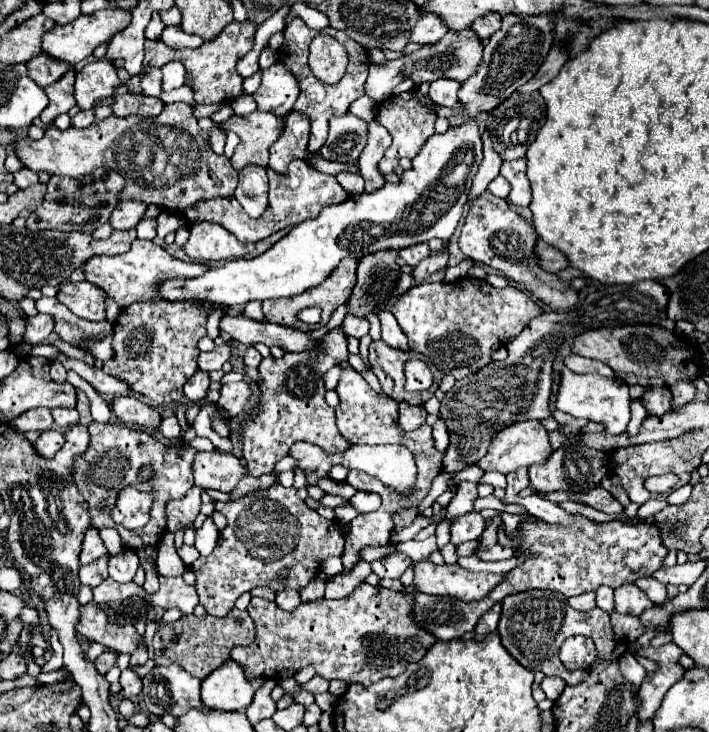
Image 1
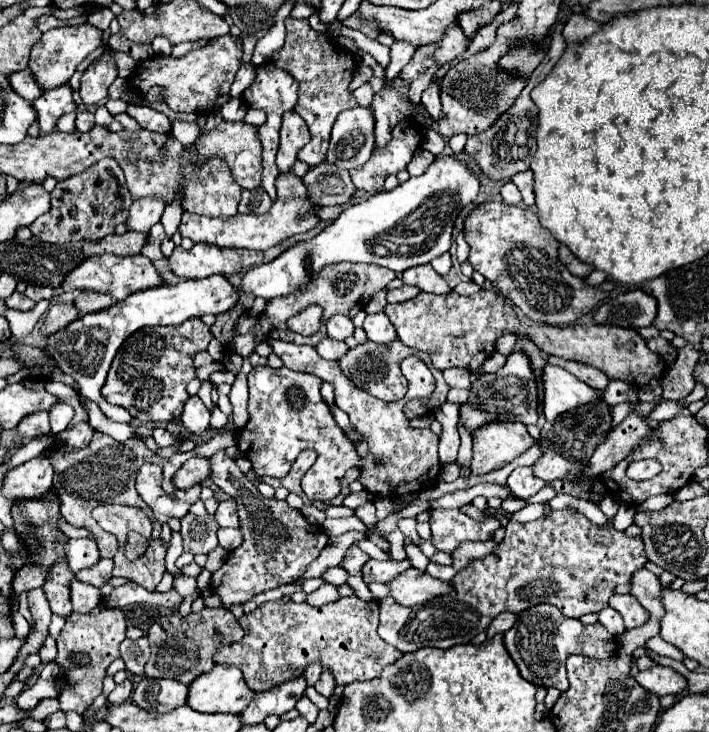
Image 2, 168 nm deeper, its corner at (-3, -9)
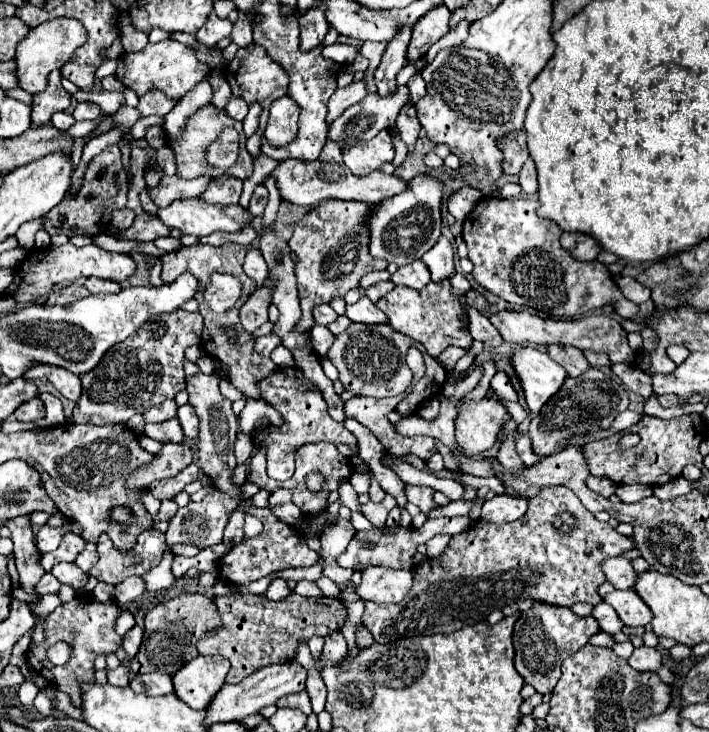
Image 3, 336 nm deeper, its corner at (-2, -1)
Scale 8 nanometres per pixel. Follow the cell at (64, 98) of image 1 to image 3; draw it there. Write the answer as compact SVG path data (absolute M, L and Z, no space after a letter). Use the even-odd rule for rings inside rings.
M60 71L50 73L48 87L42 93L34 95L34 107L32 107L32 123L34 125L46 125L50 123L50 117L56 111L64 111L70 105L70 93L60 83Z

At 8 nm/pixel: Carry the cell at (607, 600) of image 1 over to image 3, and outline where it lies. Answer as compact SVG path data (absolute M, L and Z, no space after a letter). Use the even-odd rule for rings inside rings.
M600 603L594 607L592 617L598 621L600 629L606 633L620 633L624 623L620 623L616 611L612 611L612 607L608 607L608 603Z

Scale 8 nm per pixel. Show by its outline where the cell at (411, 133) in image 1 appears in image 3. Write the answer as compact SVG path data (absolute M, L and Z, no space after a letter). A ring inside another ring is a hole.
M388 129L380 131L374 139L366 143L342 151L346 167L358 177L370 175L372 171L380 169L384 163L390 163L394 159L394 153L396 153L394 137L390 135Z

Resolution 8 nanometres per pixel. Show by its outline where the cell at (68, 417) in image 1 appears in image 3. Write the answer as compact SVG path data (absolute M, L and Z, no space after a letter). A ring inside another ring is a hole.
M42 393L40 399L46 405L46 419L40 421L40 425L44 425L44 427L56 427L56 425L66 423L64 409L62 409L62 403L60 403L58 397L54 397L52 393Z

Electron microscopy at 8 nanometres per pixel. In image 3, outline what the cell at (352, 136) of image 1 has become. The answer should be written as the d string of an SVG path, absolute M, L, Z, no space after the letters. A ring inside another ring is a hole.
M400 85L400 89L396 89L396 93L390 95L390 97L380 97L378 93L370 93L370 95L366 95L366 99L362 99L360 103L348 107L348 109L340 115L340 119L336 119L336 123L332 123L330 133L328 133L328 139L332 139L340 149L354 147L356 143L364 143L366 137L372 139L372 137L378 135L382 129L394 127L396 117L398 117L398 111L402 109L402 105L406 105L406 101L408 101L408 87L406 85Z

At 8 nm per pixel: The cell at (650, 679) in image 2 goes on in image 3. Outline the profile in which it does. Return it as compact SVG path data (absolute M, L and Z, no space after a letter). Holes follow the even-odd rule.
M642 645L640 649L634 649L632 657L628 659L628 663L636 669L636 671L650 671L650 673L656 673L660 667L662 667L662 655L658 649L650 649L646 645Z

